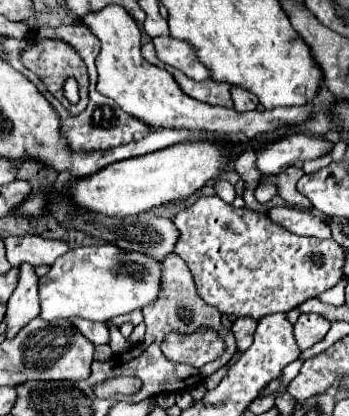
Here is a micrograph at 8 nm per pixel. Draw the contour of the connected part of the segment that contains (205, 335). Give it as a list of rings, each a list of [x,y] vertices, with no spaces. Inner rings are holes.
[[[201,328],[191,336],[181,336],[177,332],[167,334],[161,350],[171,362],[185,362],[195,368],[201,368],[203,364],[219,358],[223,346],[223,340],[213,330]]]

